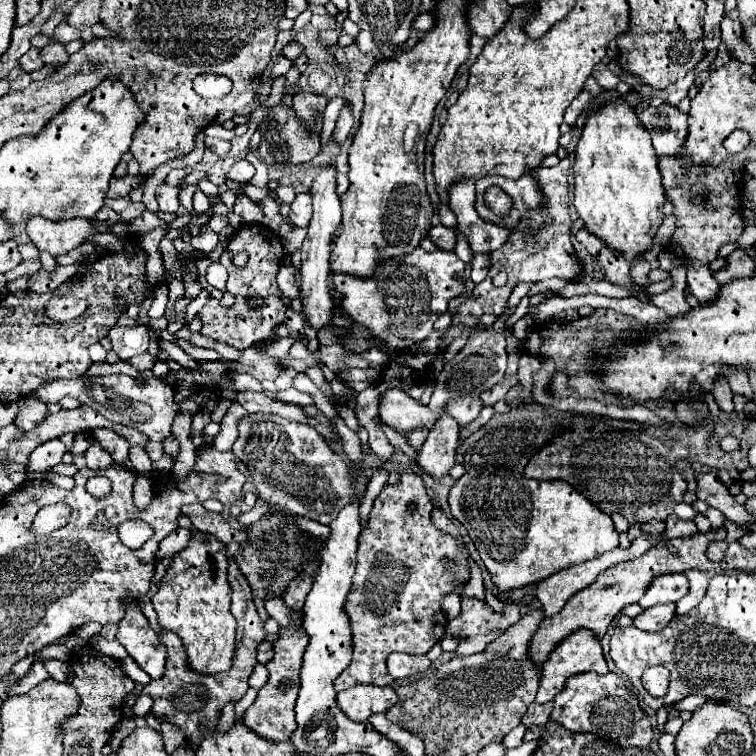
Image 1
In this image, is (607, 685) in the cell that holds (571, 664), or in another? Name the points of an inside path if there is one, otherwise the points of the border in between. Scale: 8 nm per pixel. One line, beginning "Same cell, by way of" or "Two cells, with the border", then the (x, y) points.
Two cells, with the border (553, 701), (555, 696), (565, 689), (569, 678), (576, 677), (577, 674), (597, 673), (607, 675), (610, 672)

